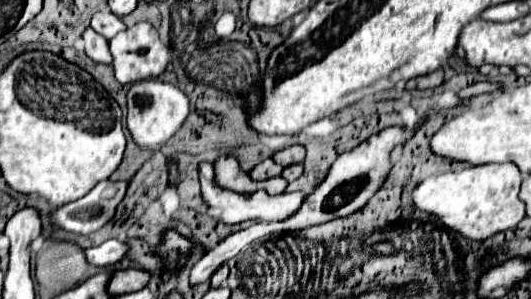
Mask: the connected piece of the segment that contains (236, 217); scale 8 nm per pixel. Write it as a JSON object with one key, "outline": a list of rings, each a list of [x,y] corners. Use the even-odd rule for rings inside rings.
{"outline":[[[203,161],[199,163],[199,177],[201,177],[201,191],[203,191],[203,199],[207,201],[209,207],[219,207],[221,209],[221,217],[219,221],[223,223],[241,223],[241,221],[249,221],[249,219],[261,219],[261,221],[285,221],[287,217],[291,217],[291,213],[299,211],[299,205],[303,205],[303,201],[307,199],[305,193],[301,191],[293,191],[293,193],[281,193],[281,195],[267,195],[265,191],[255,191],[253,195],[241,195],[241,193],[231,193],[225,189],[219,189],[213,183],[213,165]]]}

